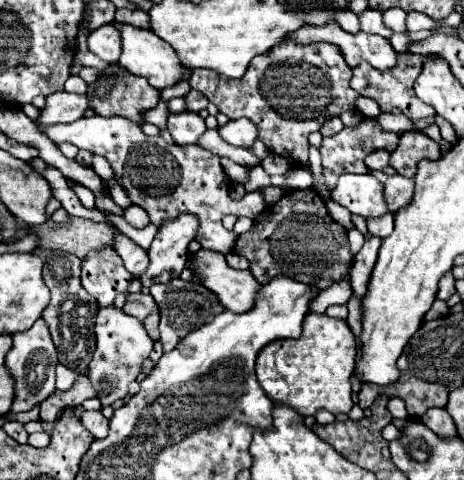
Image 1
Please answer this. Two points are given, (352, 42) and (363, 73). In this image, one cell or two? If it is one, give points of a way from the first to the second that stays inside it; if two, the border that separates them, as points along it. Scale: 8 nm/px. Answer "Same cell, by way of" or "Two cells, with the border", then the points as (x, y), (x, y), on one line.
Two cells, with the border (352, 68), (357, 67), (357, 65), (359, 65), (361, 61), (368, 61), (375, 69), (381, 71), (392, 69), (396, 63), (396, 53)

